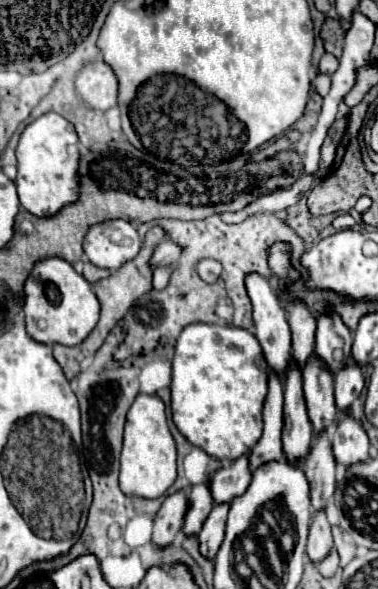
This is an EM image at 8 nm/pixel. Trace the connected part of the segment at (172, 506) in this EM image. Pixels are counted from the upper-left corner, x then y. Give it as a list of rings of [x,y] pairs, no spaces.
[[[182,491],[166,497],[164,505],[160,507],[160,511],[154,519],[152,543],[156,543],[158,547],[170,545],[182,527],[182,519],[184,519],[186,509],[188,509],[188,505],[186,505],[186,497]]]

